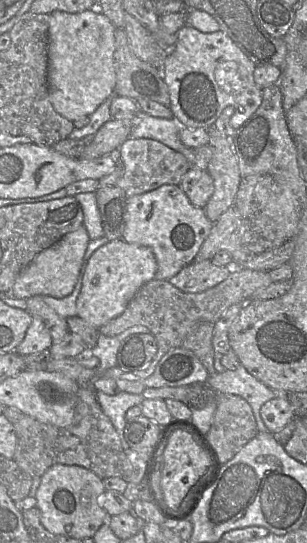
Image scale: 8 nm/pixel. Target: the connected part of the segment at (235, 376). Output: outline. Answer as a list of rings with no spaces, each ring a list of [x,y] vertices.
[[[242,364],[235,371],[225,370],[210,375],[207,384],[215,393],[232,394],[245,399],[252,408],[259,432],[269,432],[260,410],[264,403],[277,397],[278,393],[249,374]]]

